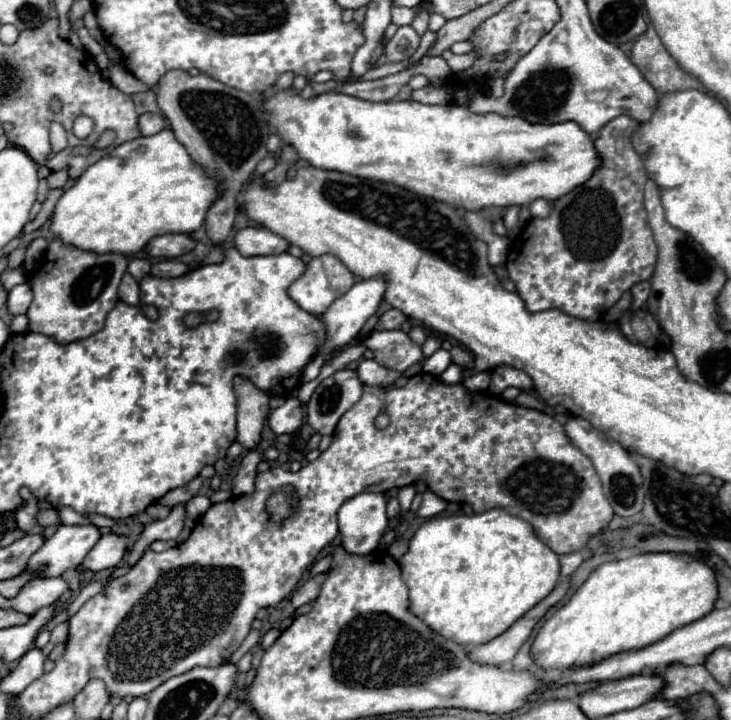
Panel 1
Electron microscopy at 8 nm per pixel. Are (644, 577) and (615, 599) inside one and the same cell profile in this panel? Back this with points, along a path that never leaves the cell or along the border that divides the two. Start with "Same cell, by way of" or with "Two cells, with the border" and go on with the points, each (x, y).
Same cell, by way of (621, 585)

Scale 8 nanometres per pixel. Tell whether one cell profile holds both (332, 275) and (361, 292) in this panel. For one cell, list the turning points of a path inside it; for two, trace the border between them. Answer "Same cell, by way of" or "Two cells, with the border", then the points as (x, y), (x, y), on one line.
Two cells, with the border (330, 306), (333, 305), (333, 302), (337, 301), (337, 298), (341, 298), (343, 294), (346, 294), (346, 291), (349, 291), (357, 280)

